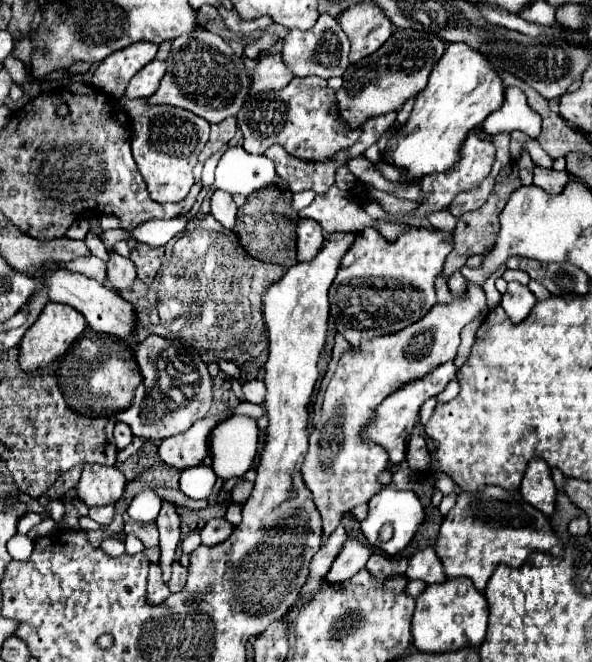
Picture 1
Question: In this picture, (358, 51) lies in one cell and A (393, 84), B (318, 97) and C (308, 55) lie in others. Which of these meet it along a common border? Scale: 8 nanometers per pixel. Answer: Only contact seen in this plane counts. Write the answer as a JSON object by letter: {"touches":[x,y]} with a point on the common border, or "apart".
{"A":{"touches":[375,50]},"B":"apart","C":{"touches":[346,36]}}

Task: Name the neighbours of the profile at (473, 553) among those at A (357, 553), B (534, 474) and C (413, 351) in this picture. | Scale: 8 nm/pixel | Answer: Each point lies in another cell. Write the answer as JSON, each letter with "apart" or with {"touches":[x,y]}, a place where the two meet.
{"A":"apart","B":{"touches":[532,504]},"C":"apart"}

